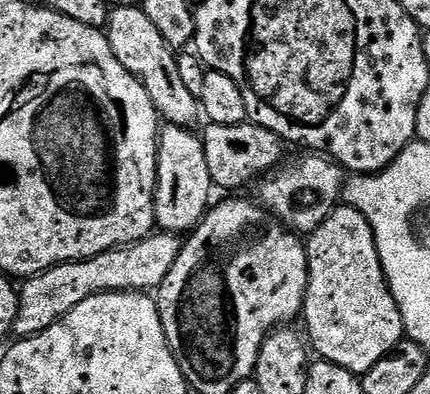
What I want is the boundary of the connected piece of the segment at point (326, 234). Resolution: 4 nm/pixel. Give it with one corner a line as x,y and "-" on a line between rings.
340,204
312,231
306,245
308,291
302,322
308,325
311,349
315,353
317,350
323,361
338,364
354,375
368,374
406,338
402,312
398,312
398,304
388,287
374,232
362,212

